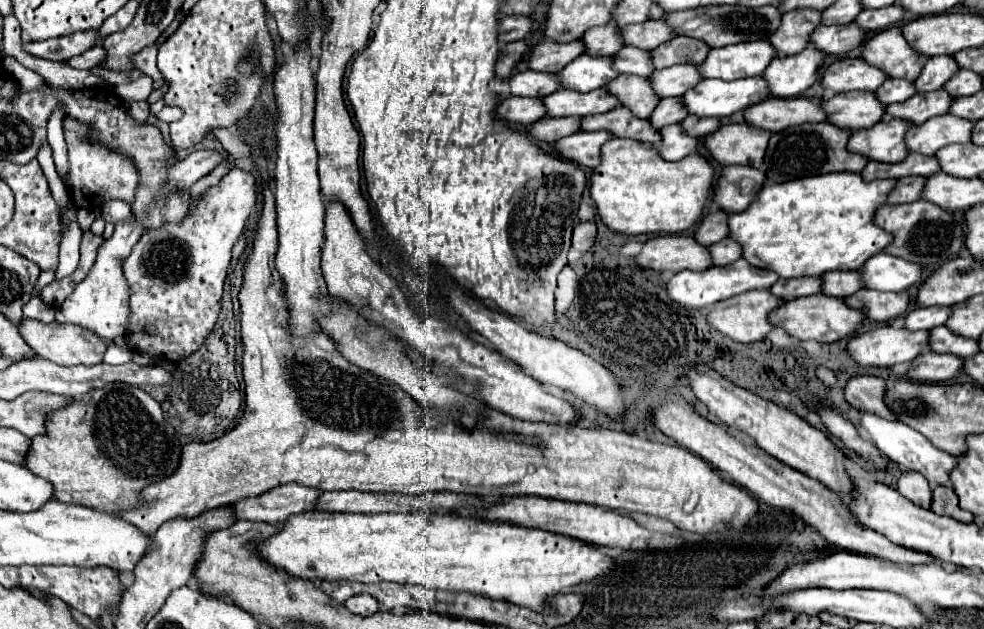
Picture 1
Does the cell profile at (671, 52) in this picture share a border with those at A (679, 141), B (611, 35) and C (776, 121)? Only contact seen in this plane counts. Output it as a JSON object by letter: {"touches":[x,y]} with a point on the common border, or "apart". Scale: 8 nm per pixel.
{"A":"apart","B":"apart","C":"apart"}

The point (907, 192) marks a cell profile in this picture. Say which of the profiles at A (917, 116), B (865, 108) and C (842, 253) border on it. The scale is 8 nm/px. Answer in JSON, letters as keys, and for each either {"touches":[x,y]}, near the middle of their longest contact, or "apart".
{"A":"apart","B":"apart","C":{"touches":[892,190]}}

